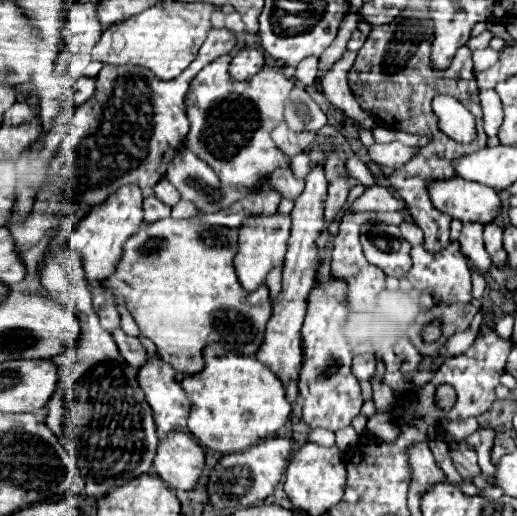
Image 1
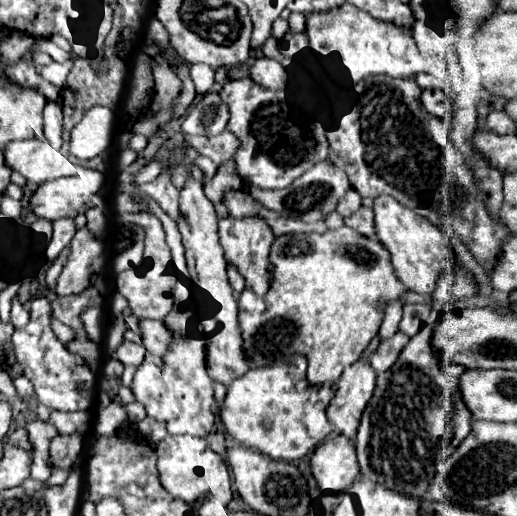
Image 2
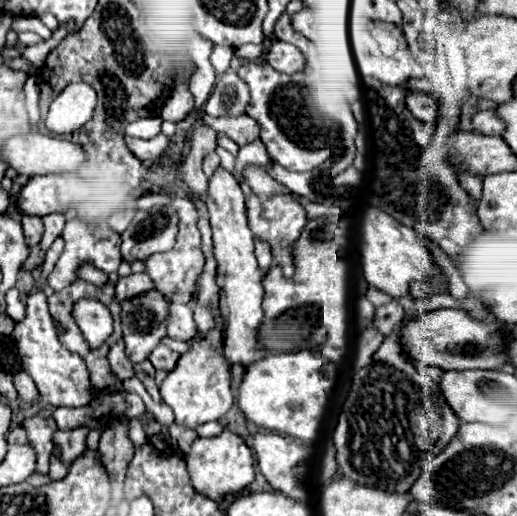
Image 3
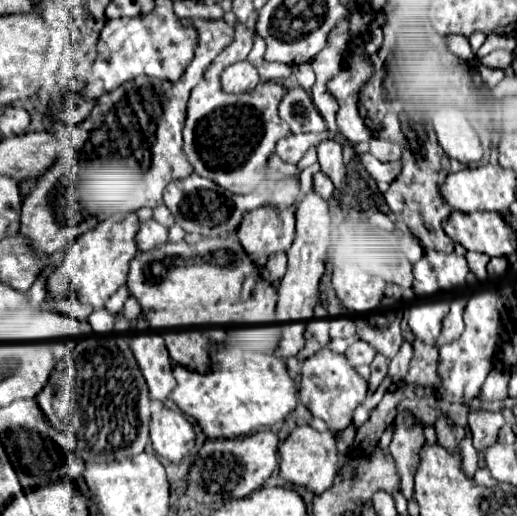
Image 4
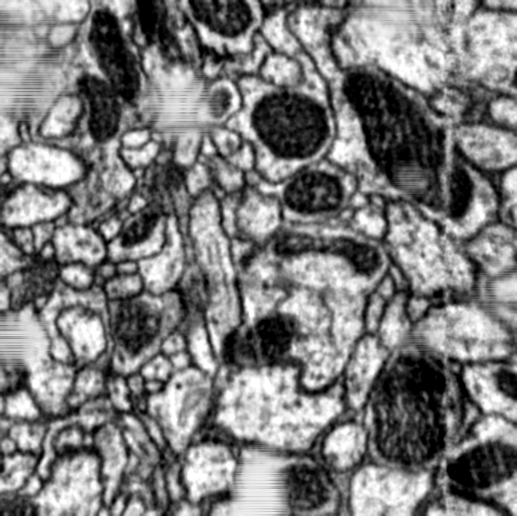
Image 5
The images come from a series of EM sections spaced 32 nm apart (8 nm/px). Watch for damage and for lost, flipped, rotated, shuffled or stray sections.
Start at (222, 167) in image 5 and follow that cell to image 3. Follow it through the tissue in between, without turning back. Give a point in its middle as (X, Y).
(263, 185)

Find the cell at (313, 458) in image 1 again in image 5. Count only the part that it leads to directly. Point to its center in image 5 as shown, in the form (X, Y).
(209, 471)

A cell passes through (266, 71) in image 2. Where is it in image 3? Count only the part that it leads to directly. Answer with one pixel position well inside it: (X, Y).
(281, 56)

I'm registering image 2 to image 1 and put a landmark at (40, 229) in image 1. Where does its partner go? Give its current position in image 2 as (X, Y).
(478, 238)

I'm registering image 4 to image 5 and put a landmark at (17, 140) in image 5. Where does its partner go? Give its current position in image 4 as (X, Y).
(502, 162)

